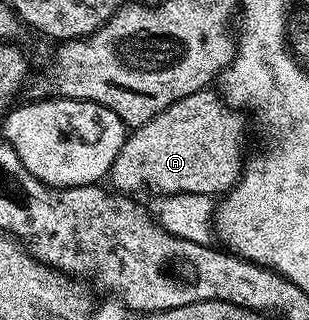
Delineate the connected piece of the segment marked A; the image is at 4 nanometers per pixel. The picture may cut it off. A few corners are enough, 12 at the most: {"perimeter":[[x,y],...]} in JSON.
{"perimeter":[[199,90],[125,137],[120,196],[223,196],[243,113]]}

